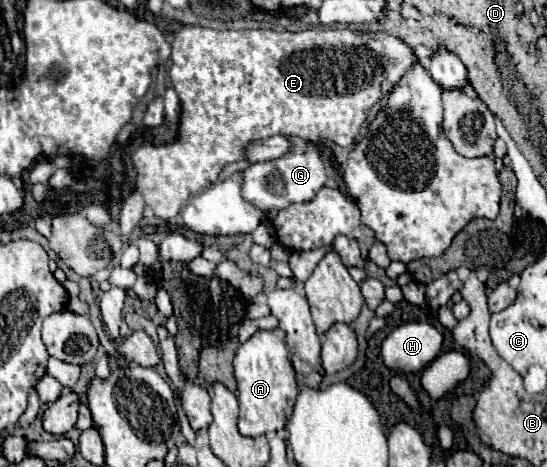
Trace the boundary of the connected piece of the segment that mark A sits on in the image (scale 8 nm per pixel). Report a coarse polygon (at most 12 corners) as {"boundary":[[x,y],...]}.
{"boundary":[[285,332],[235,354],[239,432],[281,430],[301,388]]}

